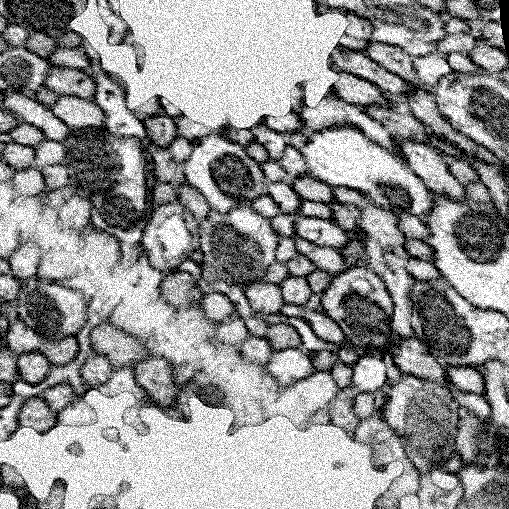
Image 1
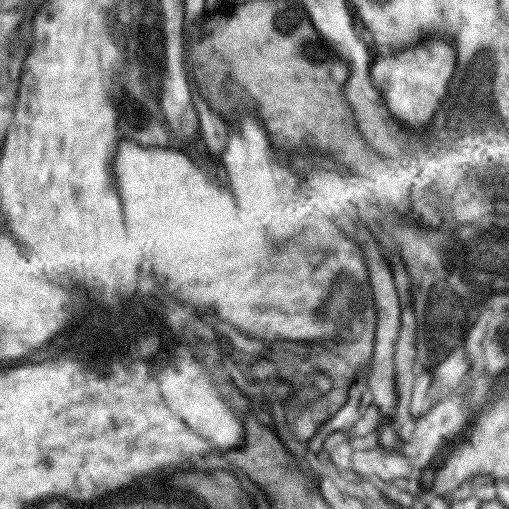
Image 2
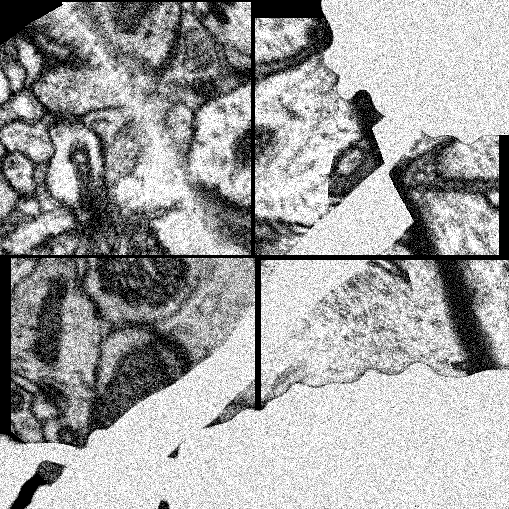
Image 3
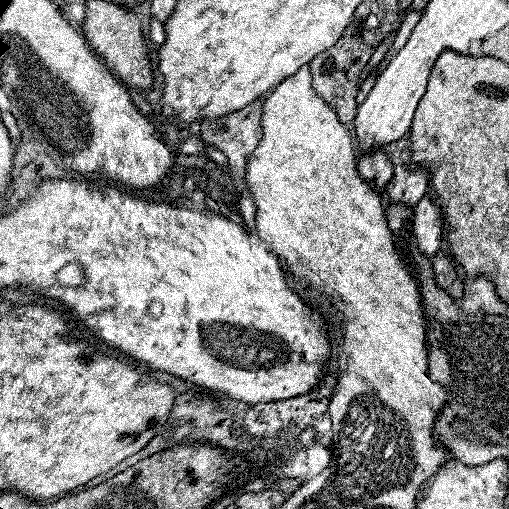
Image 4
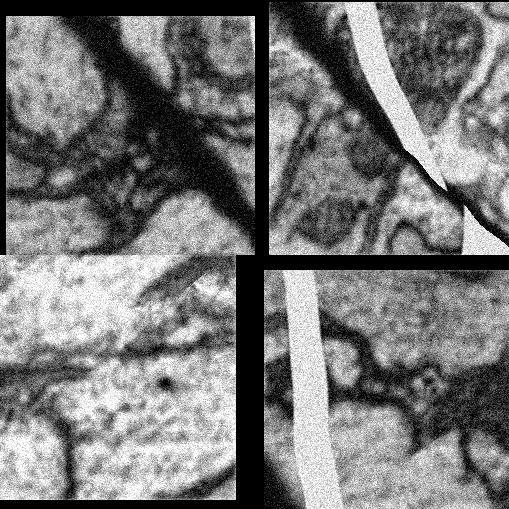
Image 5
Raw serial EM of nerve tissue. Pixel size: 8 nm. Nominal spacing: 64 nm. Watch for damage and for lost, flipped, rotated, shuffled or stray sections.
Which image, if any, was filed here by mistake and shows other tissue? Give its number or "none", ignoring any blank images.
1

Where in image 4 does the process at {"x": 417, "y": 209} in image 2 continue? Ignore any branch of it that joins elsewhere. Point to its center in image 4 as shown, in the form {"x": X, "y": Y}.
{"x": 445, "y": 276}

